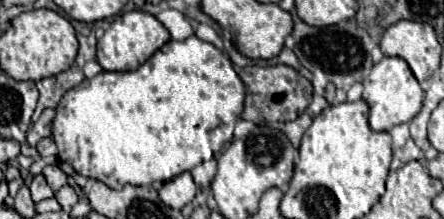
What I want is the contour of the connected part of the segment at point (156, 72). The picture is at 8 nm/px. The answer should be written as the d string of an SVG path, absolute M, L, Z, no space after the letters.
M193 35L185 41L165 43L135 71L103 71L97 61L87 61L83 71L87 79L63 95L53 119L53 141L59 151L59 161L69 163L79 175L97 179L111 189L123 185L151 185L155 181L165 183L183 171L189 171L201 189L211 184L217 172L217 161L214 156L207 159L209 135L213 135L214 153L220 152L221 133L213 131L225 131L225 143L231 141L235 121L243 111L245 87L229 57Z

